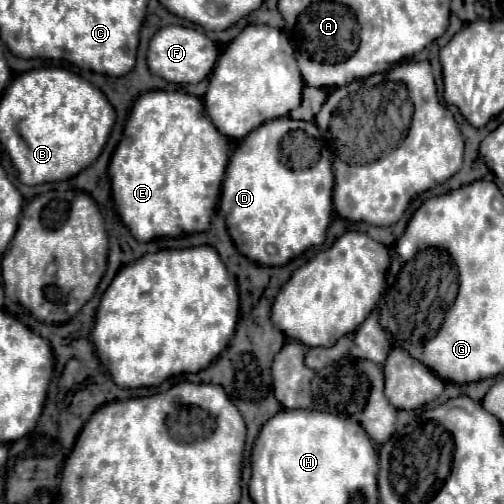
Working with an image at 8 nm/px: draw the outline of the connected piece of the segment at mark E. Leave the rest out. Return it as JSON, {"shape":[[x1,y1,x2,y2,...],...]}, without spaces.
{"shape":[[152,90,134,102,122,140,108,166,114,206,136,240,150,242,160,236,180,236,208,230,219,202,224,170,234,150,229,139,212,126,210,118,204,114,202,100,192,94]]}

